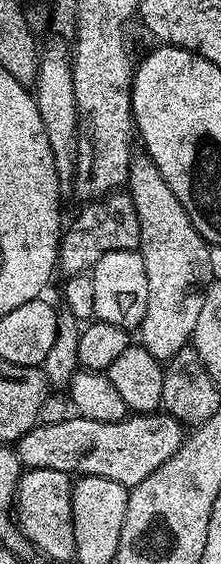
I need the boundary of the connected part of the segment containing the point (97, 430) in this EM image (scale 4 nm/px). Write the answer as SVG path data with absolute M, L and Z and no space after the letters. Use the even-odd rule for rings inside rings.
M165 412L131 413L118 422L69 417L59 422L43 421L18 439L16 449L27 471L104 476L104 480L116 480L116 484L129 488L152 476L152 472L156 472L164 460L181 448L184 439L182 423Z

